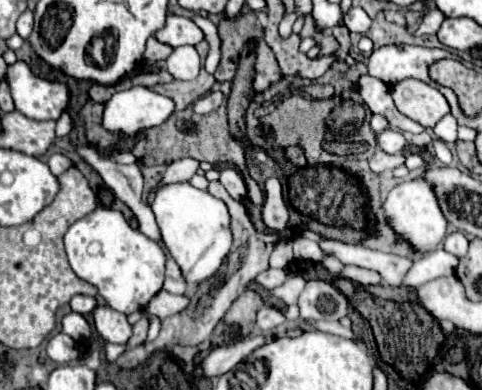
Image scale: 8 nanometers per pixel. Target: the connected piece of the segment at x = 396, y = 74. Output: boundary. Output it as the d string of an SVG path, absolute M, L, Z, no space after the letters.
M384 45L372 51L368 59L368 73L372 77L382 79L386 85L396 85L398 81L408 77L430 83L428 79L430 63L444 57L456 55L444 49L430 49L418 45Z

